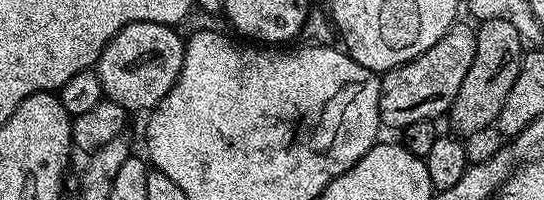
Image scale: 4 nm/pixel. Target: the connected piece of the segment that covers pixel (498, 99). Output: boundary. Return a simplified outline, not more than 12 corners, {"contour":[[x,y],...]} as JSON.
{"contour":[[504,19],[476,29],[476,59],[450,104],[458,135],[493,126],[524,42]]}

